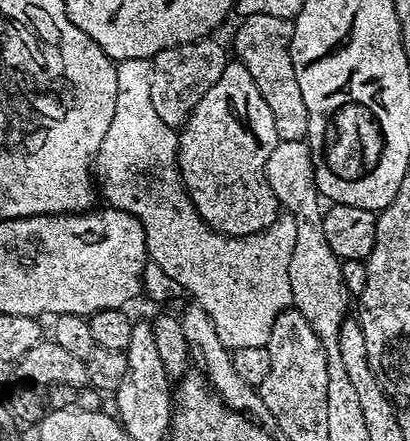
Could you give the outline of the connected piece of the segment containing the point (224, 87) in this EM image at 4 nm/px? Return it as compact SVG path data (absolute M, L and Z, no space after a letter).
M229 60L222 71L222 79L218 79L202 99L198 99L198 107L194 107L178 136L180 149L176 153L176 164L180 179L203 224L217 233L225 233L227 237L249 237L273 225L282 208L267 182L266 161L280 140L278 131L274 131L274 115L270 115L262 91L258 91L250 71L246 71L242 62Z

